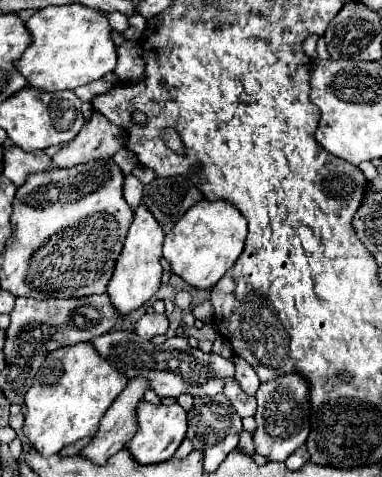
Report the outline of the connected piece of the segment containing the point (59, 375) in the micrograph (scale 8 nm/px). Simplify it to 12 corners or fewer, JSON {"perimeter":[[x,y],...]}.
{"perimeter":[[89,342],[45,358],[23,432],[41,456],[95,434],[127,378]]}

